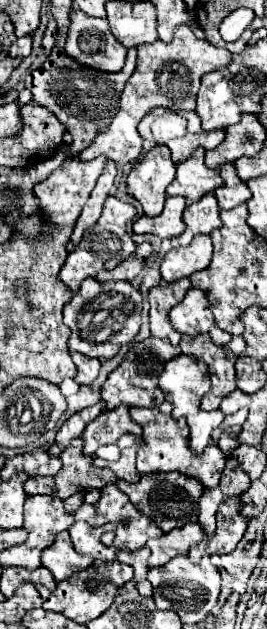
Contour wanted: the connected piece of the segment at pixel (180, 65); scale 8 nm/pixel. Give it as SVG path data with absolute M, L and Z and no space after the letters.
M179 26L169 44L155 40L153 44L137 46L137 66L121 92L117 114L111 118L111 124L101 134L95 136L91 146L87 146L79 154L79 158L91 160L103 154L115 164L133 164L141 154L143 140L137 132L137 124L141 122L145 112L149 112L153 106L193 110L201 76L211 70L217 70L217 66L225 66L229 58L231 58L231 52L211 46L207 40L195 38L189 26Z

